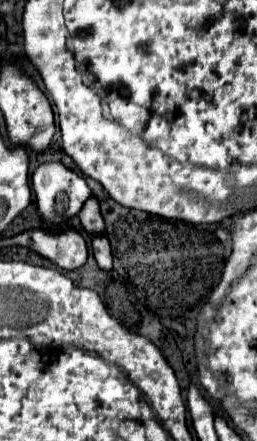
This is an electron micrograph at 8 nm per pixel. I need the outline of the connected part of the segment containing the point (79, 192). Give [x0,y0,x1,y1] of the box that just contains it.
[31,162,91,226]

